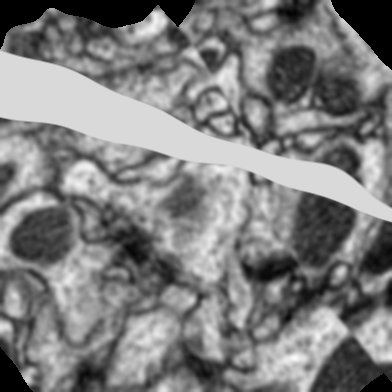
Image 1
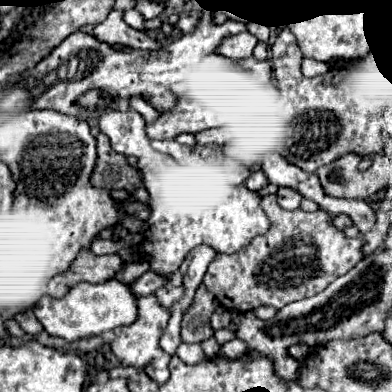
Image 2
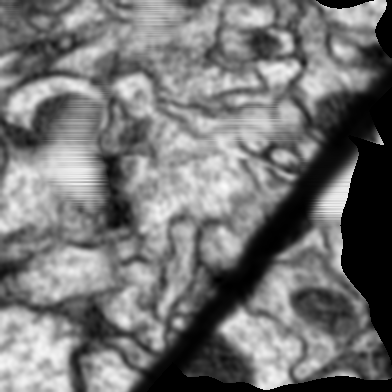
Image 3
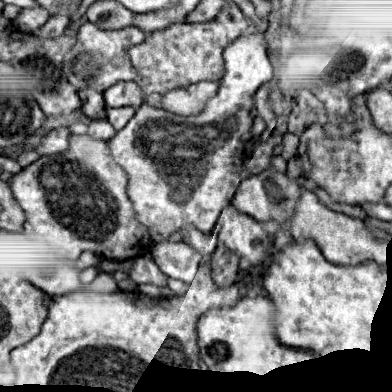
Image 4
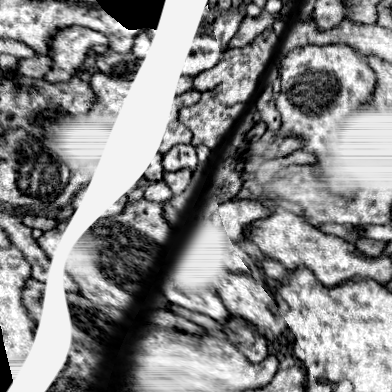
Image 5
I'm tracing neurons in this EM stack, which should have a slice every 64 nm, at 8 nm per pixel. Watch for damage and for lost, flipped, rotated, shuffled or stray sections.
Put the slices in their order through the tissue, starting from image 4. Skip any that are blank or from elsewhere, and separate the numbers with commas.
4, 5, 1, 3, 2

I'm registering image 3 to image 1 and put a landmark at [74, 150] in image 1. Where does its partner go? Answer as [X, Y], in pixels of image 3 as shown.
[140, 59]

